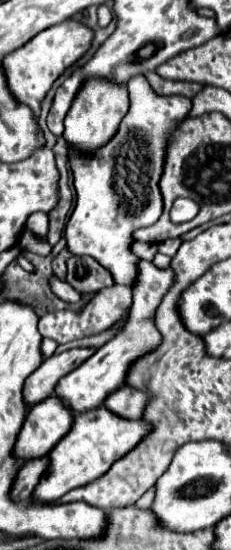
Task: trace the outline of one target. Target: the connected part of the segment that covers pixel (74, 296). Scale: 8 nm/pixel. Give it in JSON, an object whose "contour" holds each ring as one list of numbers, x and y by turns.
{"contour":[[52,277,52,291,66,303,78,303,80,301,80,293,74,291,68,283,60,281,58,277]]}

